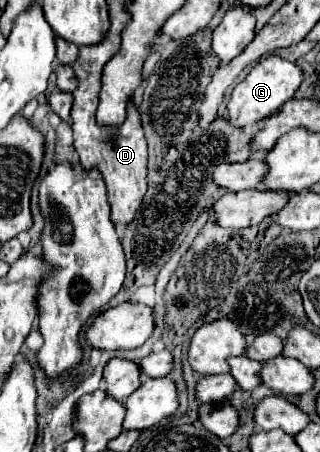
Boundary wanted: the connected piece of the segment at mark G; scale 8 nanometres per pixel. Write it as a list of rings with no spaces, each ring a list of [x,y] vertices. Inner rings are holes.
[[[276,54],[264,56],[250,70],[250,74],[232,90],[232,96],[230,96],[230,102],[228,102],[230,124],[244,128],[248,124],[254,124],[254,122],[264,120],[266,116],[274,114],[274,112],[278,112],[282,108],[282,104],[296,94],[302,80],[304,80],[304,70],[296,62],[290,62],[290,60],[276,56]]]

